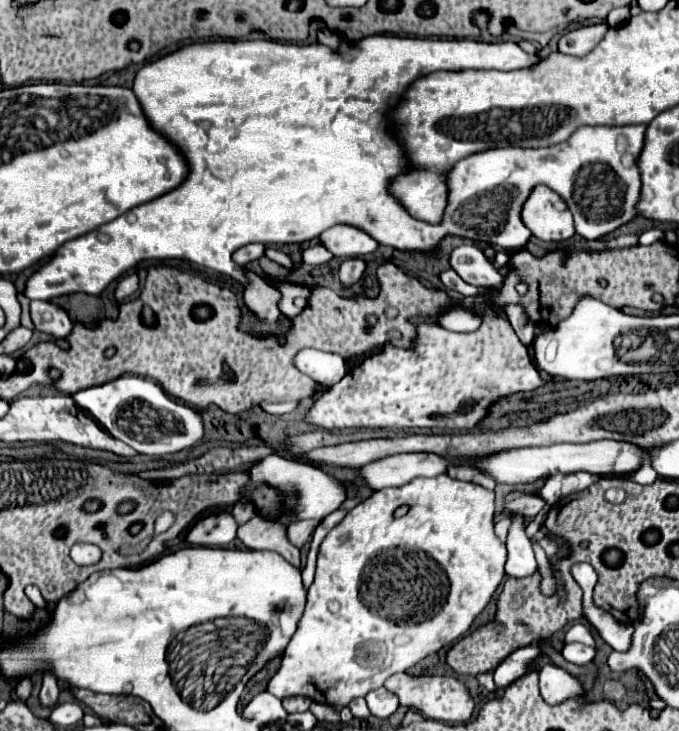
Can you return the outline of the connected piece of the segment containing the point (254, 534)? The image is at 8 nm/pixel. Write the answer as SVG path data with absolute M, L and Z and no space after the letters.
M254 516L246 524L238 526L238 538L252 550L274 550L282 554L290 564L300 568L300 550L288 540L286 526L262 516Z

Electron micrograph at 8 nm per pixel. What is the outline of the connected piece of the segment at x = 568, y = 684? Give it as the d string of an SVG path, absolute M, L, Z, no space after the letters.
M556 664L540 668L540 696L546 704L562 704L570 698L584 696L582 682Z

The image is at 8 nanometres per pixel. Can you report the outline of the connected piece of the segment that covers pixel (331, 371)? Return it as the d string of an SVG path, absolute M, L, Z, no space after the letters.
M304 348L298 352L298 356L294 356L294 366L322 386L340 382L348 372L346 360L342 360L338 354L314 348Z

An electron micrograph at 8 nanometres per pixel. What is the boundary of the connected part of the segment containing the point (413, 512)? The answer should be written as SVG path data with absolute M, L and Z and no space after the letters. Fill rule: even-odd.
M448 474L436 476L436 478L414 478L412 482L396 488L382 488L376 490L370 498L360 502L356 508L352 508L346 518L334 526L328 536L324 538L318 554L318 566L316 566L316 578L312 586L308 588L308 602L306 612L302 620L298 622L298 630L292 636L286 654L282 656L280 670L274 674L274 678L268 682L268 692L276 698L284 700L288 696L308 696L314 702L328 704L328 706L348 706L354 698L366 696L370 690L376 690L384 686L384 682L394 672L406 672L410 666L426 658L428 654L438 652L440 648L454 642L458 636L462 636L474 622L474 618L486 608L492 594L496 592L498 584L504 578L504 564L506 564L506 544L494 534L494 492L486 490L472 482L460 482L450 478ZM402 504L408 504L410 510L402 518L394 518L394 510Z

